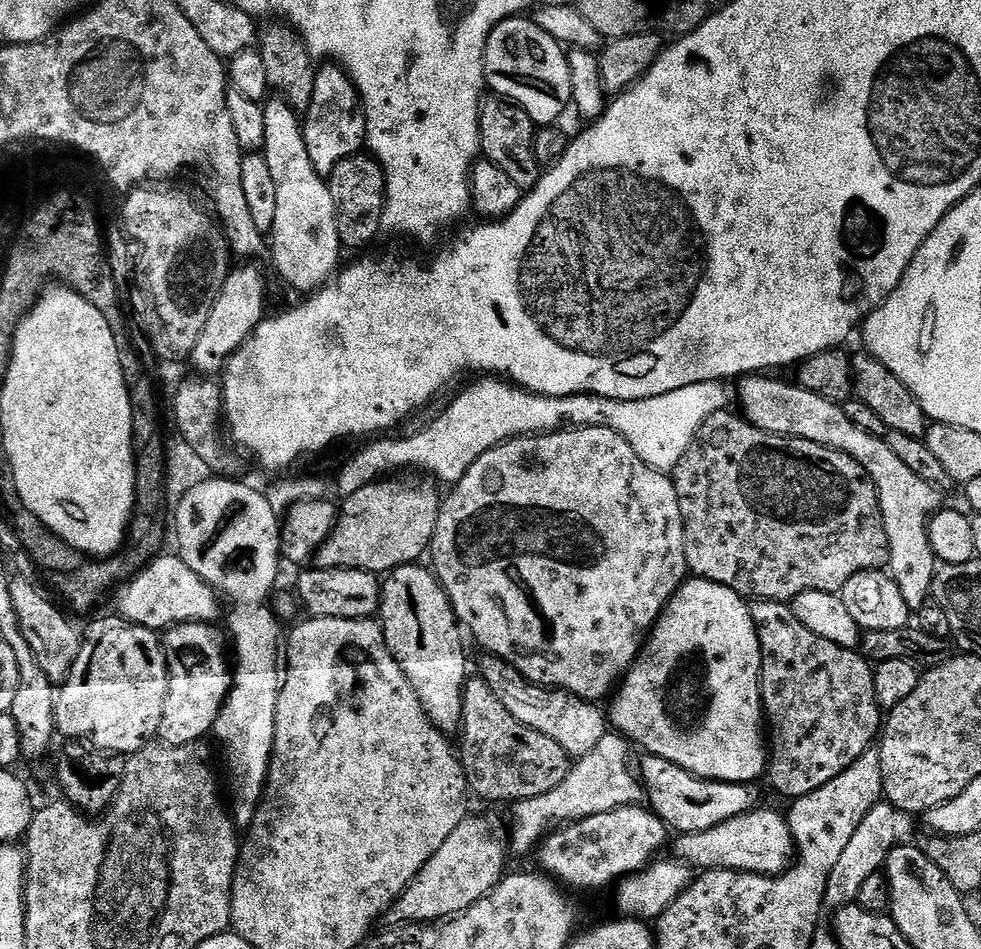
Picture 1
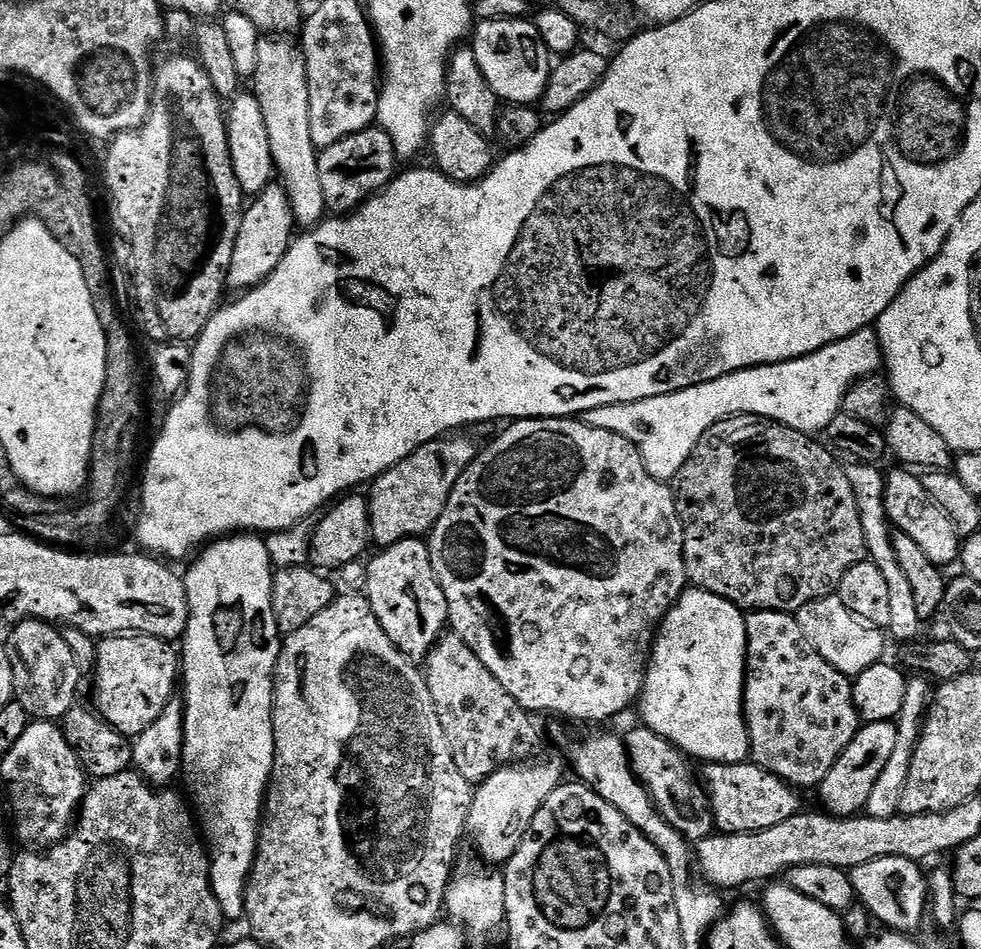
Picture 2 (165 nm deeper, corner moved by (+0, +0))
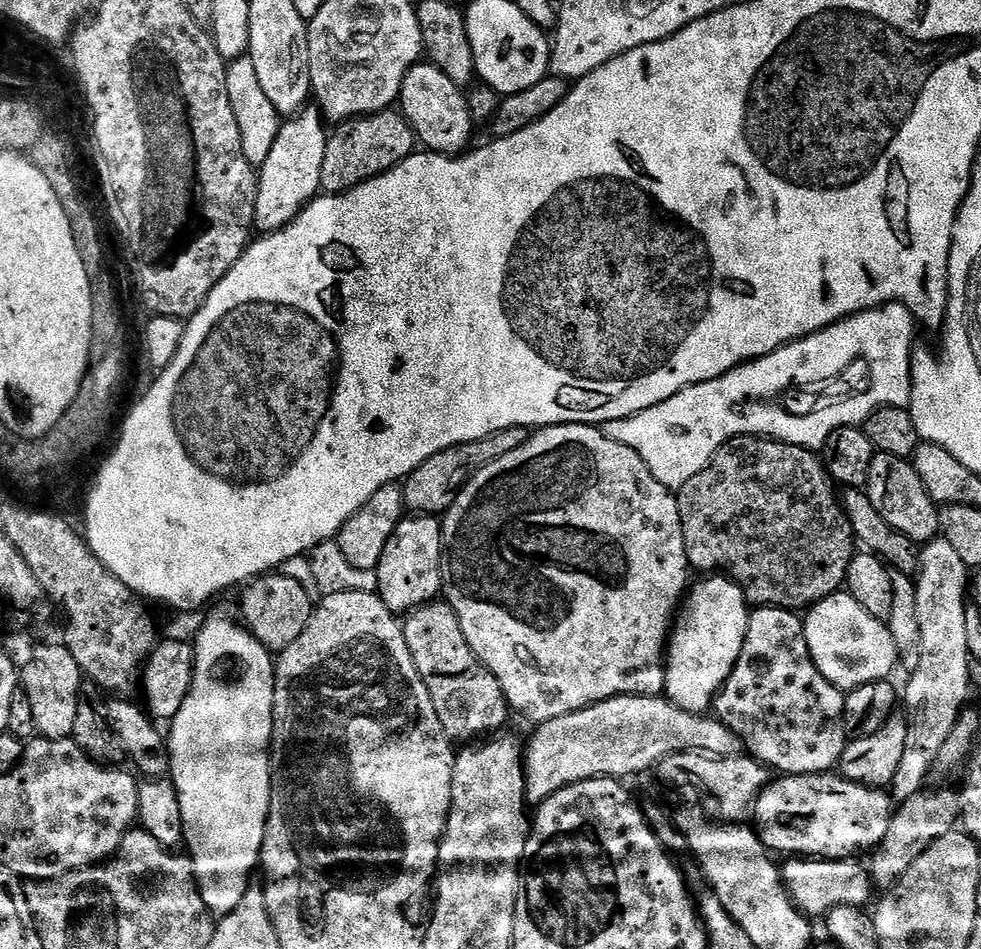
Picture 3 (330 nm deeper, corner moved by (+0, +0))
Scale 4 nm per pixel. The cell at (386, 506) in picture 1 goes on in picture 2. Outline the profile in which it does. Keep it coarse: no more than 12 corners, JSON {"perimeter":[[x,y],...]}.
{"perimeter":[[452,434],[371,481],[372,544],[427,537],[476,461]]}

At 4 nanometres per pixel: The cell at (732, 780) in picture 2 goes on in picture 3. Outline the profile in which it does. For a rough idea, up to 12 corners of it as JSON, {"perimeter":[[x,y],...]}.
{"perimeter":[[781,775],[754,809],[773,853],[846,860],[890,830],[887,791]]}

